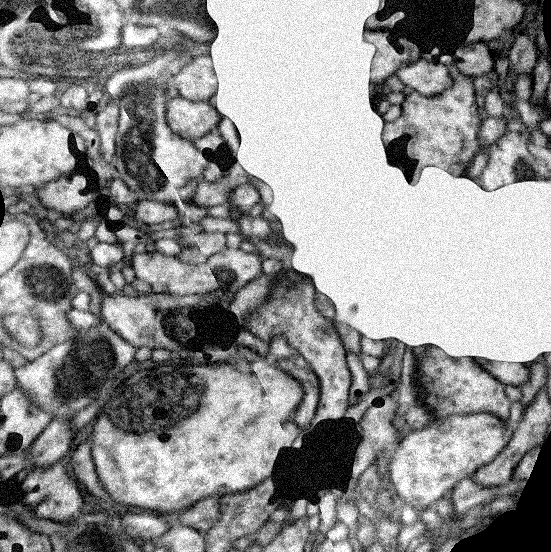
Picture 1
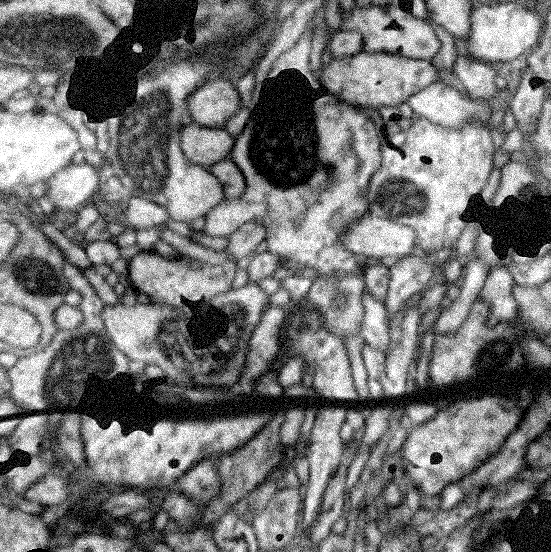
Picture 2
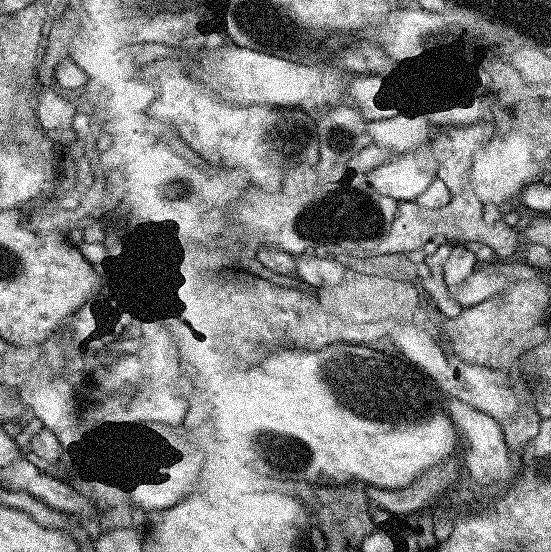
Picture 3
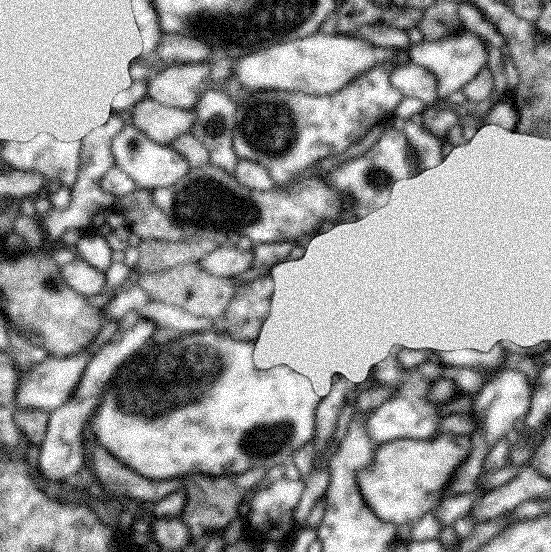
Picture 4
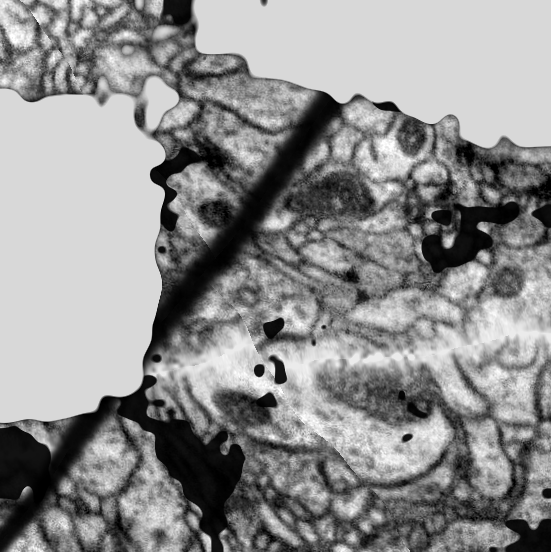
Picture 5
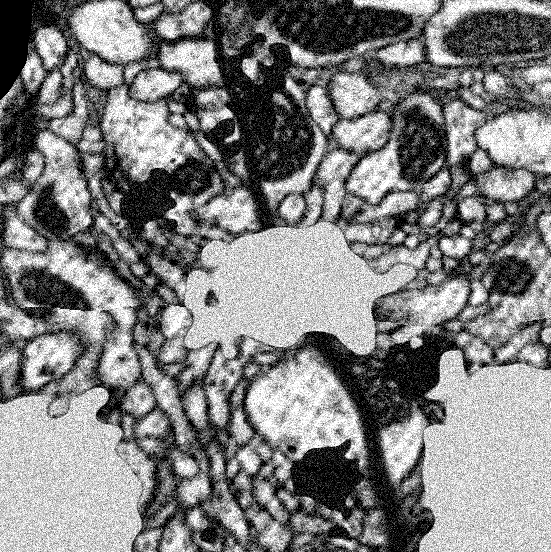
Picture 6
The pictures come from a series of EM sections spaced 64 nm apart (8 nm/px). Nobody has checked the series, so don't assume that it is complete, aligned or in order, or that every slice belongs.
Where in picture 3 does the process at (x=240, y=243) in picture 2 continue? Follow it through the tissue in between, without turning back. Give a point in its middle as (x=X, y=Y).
(x=298, y=181)

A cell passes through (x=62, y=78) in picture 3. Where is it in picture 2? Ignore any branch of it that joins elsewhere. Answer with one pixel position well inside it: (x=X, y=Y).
(x=479, y=79)

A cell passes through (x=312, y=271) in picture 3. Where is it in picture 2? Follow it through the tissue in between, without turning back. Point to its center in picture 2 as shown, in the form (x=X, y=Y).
(x=172, y=283)

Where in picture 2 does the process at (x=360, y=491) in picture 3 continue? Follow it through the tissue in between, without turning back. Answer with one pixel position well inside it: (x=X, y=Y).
(x=240, y=473)

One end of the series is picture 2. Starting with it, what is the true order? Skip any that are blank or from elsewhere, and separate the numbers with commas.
2, 1, 6, 5, 4, 3

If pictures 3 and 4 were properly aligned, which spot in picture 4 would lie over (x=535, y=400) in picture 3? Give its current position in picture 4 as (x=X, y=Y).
(x=18, y=388)

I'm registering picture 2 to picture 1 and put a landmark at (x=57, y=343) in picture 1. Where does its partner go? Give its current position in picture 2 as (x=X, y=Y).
(x=52, y=342)

